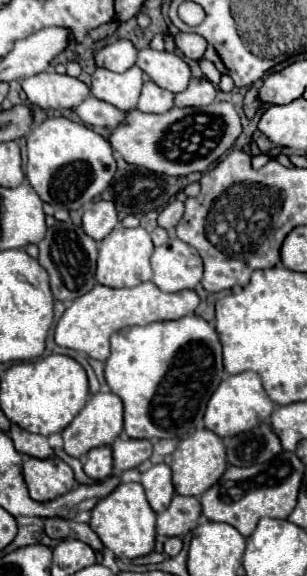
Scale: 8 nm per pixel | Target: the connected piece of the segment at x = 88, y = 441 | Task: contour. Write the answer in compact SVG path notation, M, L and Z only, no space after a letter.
M112 392L92 394L82 412L62 430L64 452L74 458L86 456L96 446L110 446L122 432L122 400Z

